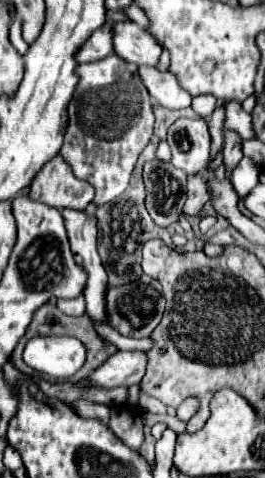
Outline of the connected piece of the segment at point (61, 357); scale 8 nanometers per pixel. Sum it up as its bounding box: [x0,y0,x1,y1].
[23,336,86,381]

